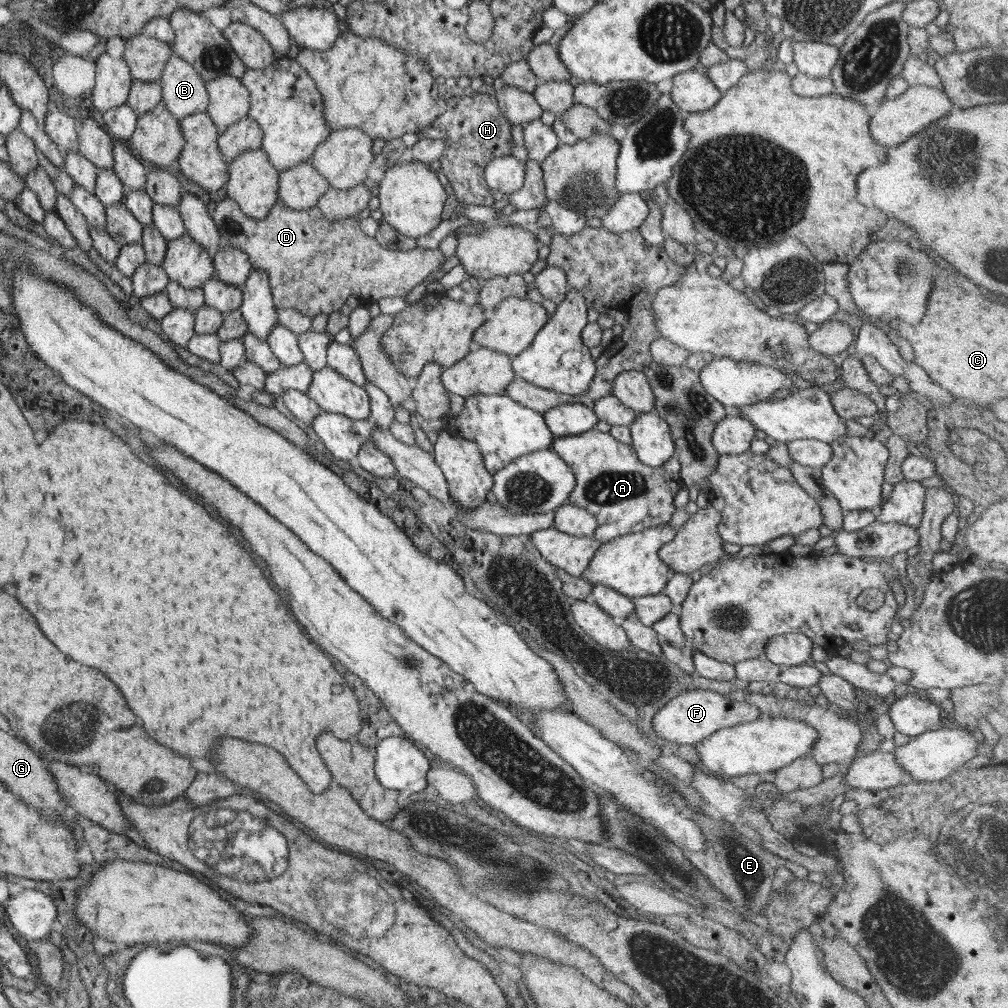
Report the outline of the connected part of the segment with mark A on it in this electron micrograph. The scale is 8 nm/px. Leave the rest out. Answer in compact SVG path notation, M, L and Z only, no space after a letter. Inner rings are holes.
M597 428L555 438L550 448L562 457L576 477L577 485L568 502L585 508L596 517L594 537L601 543L668 523L672 518L676 510L674 496L685 487L676 453L668 462L654 468L637 457L634 445L619 442L609 432L601 432Z

